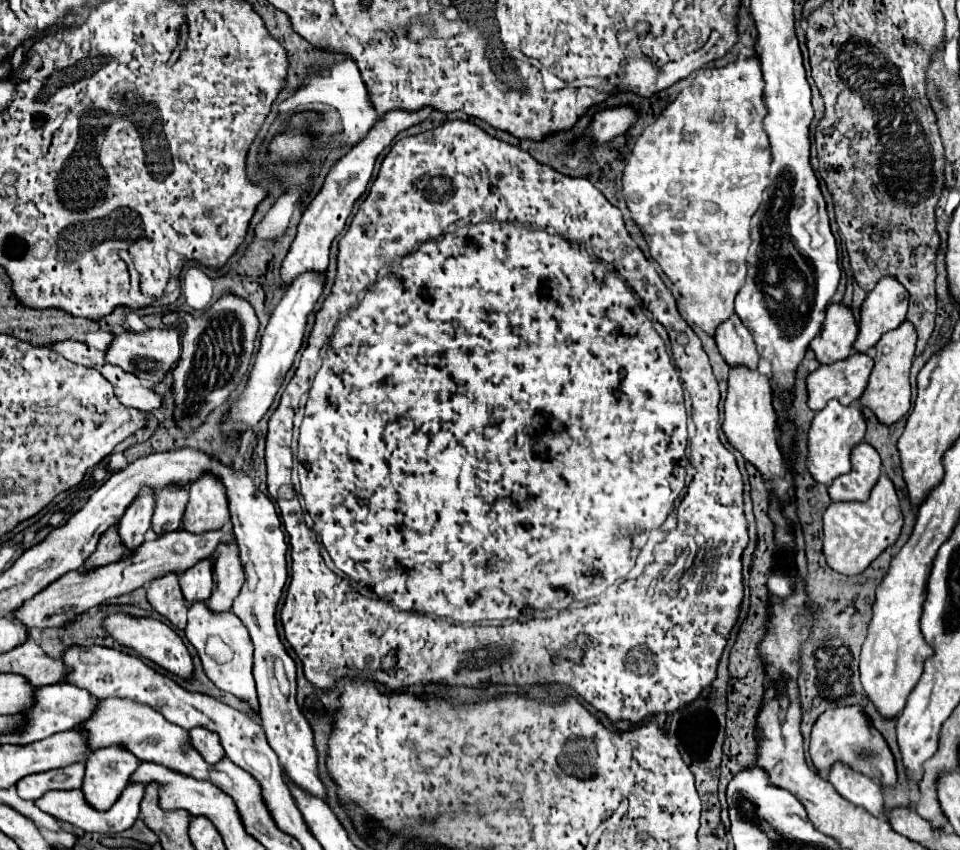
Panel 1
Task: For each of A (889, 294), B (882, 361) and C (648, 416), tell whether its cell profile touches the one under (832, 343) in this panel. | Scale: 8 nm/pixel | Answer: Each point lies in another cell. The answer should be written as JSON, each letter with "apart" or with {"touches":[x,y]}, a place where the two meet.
{"A":{"touches":[855,338]},"B":"apart","C":"apart"}

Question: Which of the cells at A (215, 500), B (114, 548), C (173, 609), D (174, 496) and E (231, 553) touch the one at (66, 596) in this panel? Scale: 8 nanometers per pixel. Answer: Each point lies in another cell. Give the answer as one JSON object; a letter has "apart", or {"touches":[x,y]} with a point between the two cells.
{"A":{"touches":[203,532]},"B":{"touches":[105,564]},"C":{"touches":[160,576]},"D":{"touches":[169,532]},"E":{"touches":[219,544]}}

